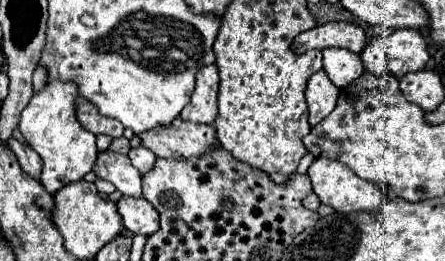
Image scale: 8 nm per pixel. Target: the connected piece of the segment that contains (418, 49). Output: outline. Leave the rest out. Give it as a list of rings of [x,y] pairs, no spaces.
[[[398,29],[388,37],[369,40],[360,59],[374,75],[394,75],[400,79],[410,71],[420,71],[428,63],[428,45],[416,29]]]

